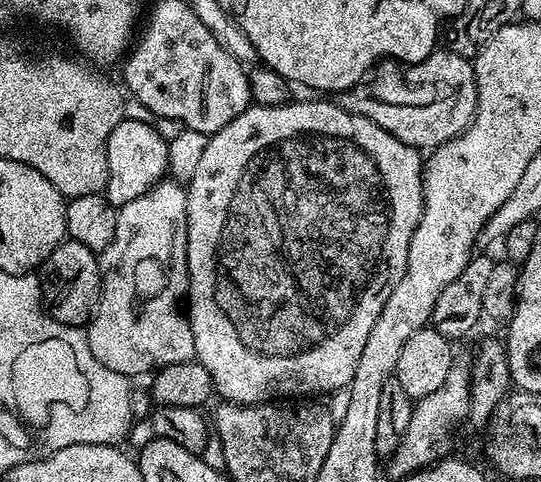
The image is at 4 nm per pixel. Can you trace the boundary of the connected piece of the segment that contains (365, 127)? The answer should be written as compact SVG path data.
M336 102L298 103L283 107L250 106L229 125L210 136L205 153L197 164L197 173L187 188L187 297L185 310L191 320L195 359L209 369L215 386L214 394L228 403L270 403L278 395L323 397L342 391L355 376L361 349L377 325L377 317L385 309L389 295L401 281L407 264L407 250L415 231L415 220L423 197L423 164L416 148L397 141L381 125L373 125L360 115L349 113Z

